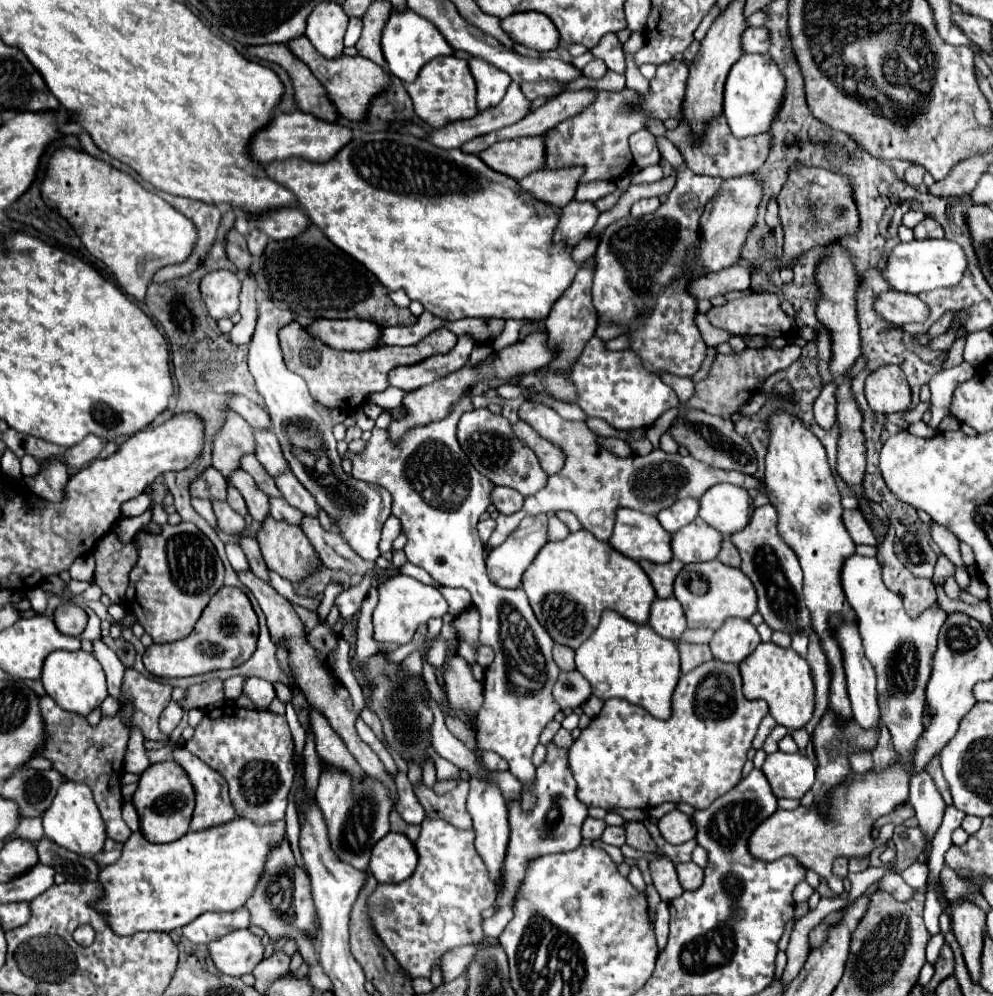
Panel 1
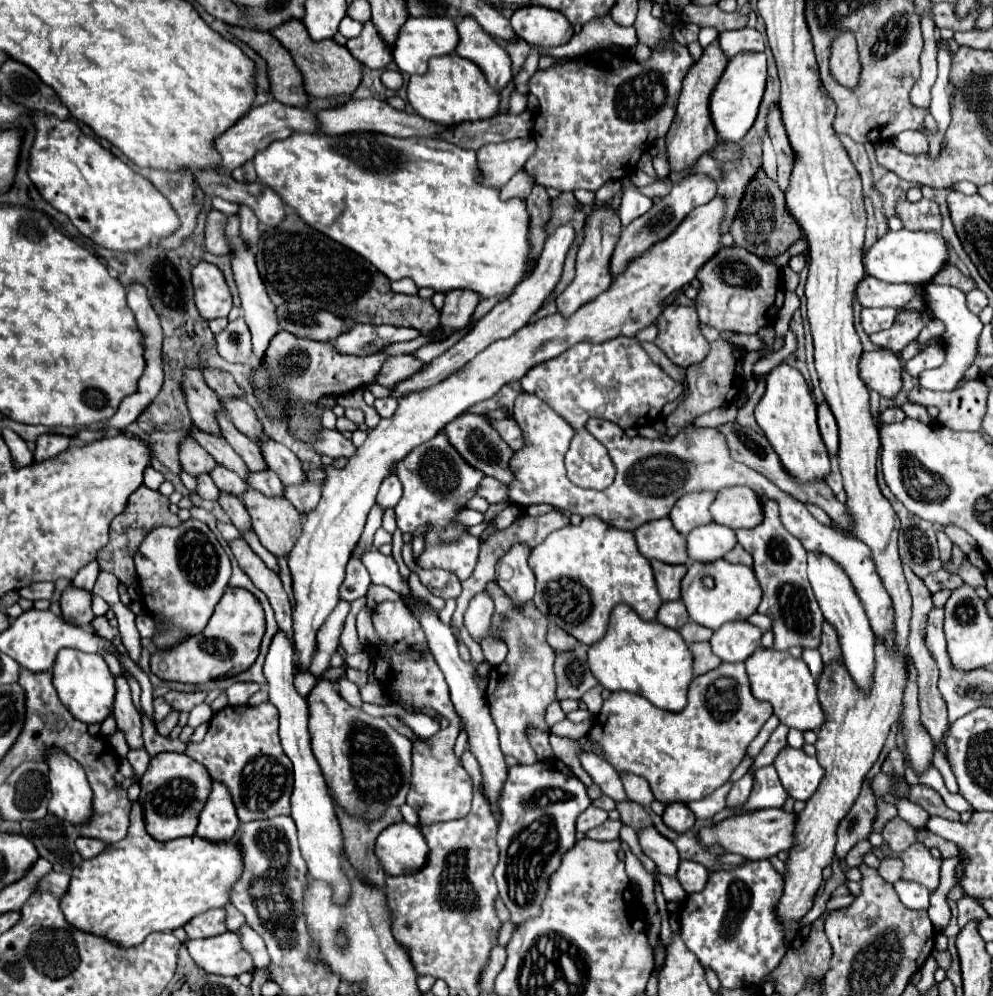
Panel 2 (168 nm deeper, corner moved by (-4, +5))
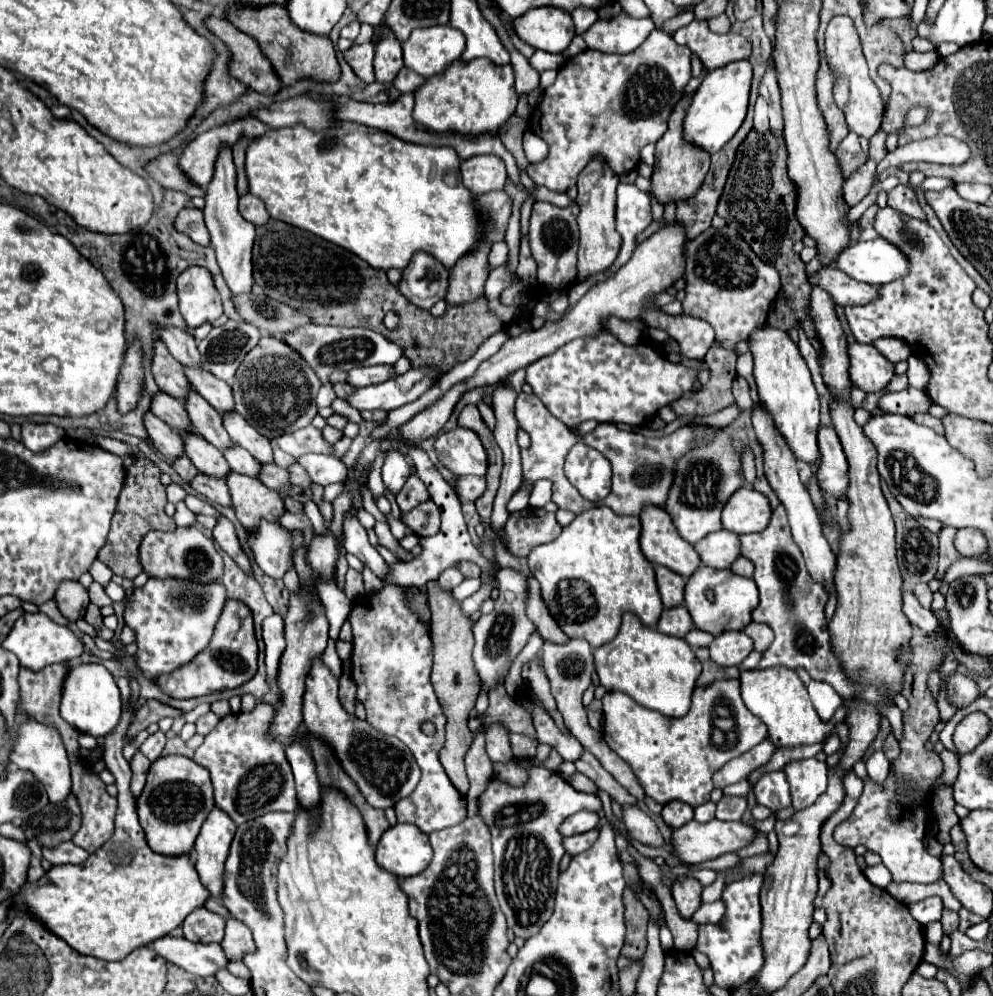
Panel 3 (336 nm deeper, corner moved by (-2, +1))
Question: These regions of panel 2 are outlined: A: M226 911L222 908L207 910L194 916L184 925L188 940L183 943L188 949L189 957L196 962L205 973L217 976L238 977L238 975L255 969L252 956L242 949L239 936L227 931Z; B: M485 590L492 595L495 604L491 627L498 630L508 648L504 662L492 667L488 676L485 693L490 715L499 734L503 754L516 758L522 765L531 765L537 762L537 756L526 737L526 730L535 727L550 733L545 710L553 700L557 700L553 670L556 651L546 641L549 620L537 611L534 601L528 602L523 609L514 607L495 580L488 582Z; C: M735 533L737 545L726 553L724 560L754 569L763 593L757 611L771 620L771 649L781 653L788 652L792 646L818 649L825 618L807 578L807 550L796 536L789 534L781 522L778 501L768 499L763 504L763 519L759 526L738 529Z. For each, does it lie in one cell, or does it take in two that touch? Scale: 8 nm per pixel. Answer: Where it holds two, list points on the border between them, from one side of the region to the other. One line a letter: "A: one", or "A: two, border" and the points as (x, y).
A: two, border (227, 931), (210, 937), (188, 939)
B: one
C: two, border (737, 544), (751, 556), (751, 566)

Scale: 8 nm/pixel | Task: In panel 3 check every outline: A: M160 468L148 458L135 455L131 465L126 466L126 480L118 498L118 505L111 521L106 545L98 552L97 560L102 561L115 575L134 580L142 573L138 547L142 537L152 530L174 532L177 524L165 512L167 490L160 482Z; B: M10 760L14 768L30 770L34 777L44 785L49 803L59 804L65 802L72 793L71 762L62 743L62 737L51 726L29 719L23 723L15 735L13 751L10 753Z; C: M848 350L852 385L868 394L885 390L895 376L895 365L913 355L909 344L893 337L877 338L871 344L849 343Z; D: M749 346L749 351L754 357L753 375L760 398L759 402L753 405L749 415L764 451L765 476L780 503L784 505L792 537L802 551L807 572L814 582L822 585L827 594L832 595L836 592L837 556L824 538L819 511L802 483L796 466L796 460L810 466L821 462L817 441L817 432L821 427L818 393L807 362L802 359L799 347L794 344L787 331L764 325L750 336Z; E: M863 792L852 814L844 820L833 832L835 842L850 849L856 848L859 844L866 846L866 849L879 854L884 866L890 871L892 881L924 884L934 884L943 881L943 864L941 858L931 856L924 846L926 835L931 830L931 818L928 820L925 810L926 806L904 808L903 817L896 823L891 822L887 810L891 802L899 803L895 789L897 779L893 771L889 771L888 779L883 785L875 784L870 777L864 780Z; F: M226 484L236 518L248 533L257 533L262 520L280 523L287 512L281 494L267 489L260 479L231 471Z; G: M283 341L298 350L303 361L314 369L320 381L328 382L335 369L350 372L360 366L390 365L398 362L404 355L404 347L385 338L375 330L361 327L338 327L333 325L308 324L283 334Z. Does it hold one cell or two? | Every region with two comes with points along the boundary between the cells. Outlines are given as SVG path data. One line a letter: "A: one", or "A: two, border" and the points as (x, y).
A: one
B: one
C: two, border (871, 344), (883, 354), (894, 365)
D: two, border (758, 402), (773, 422), (778, 435), (796, 459)
E: one
F: one
G: one

